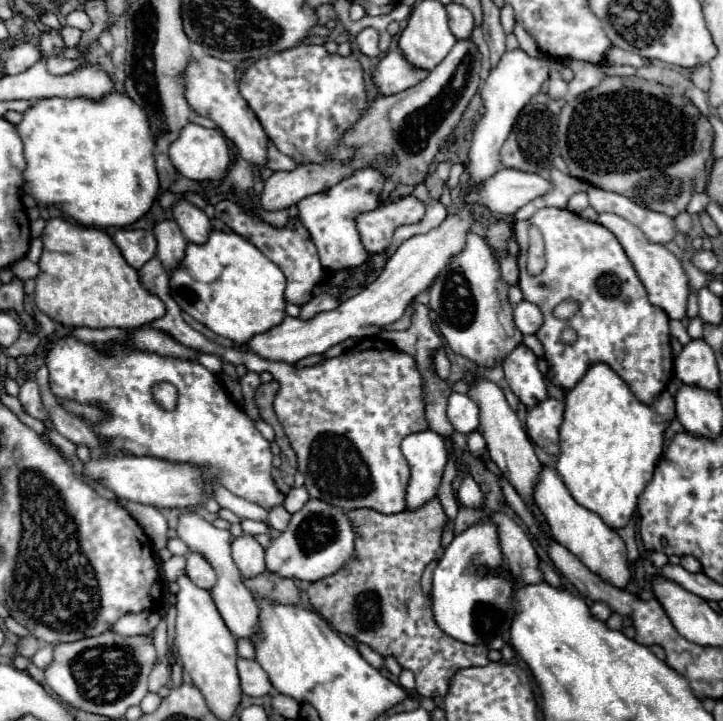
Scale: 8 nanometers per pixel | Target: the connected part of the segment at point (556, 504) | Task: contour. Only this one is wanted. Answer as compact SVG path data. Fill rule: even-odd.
M542 467L534 499L540 511L544 513L554 539L560 545L564 545L568 551L572 551L572 555L576 555L592 573L600 575L600 579L620 589L624 589L632 581L632 573L628 569L628 559L626 559L626 545L620 539L620 535L608 525L604 525L604 521L596 513L588 511L586 507L574 501L574 497L566 489L564 481L560 479L554 467Z

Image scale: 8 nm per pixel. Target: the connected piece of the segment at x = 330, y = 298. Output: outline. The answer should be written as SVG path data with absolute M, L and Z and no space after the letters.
M330 293L316 295L316 297L312 297L306 305L302 305L302 313L300 313L300 317L302 317L302 319L312 319L314 315L318 315L318 313L322 313L322 311L336 309L338 303L340 303L340 299L334 297L334 295L330 295Z

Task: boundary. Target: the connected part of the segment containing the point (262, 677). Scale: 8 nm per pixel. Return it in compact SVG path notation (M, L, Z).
M240 657L238 675L240 675L240 687L242 687L244 695L264 697L272 689L272 683L270 683L266 671L256 661L248 661L248 659Z

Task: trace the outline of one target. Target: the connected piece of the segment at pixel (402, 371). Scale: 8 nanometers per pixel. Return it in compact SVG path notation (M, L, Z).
M156 257L148 261L138 275L144 287L166 305L166 315L146 325L146 329L158 329L184 347L216 355L224 365L244 365L248 371L264 369L274 375L280 383L274 411L298 455L298 469L306 477L304 485L310 499L326 501L344 511L370 507L390 515L406 509L410 467L400 451L400 441L410 433L428 429L426 381L412 355L392 349L378 337L370 337L314 367L296 369L288 363L268 363L232 341L226 341L224 347L194 331L182 319L182 311L170 295L168 275Z

